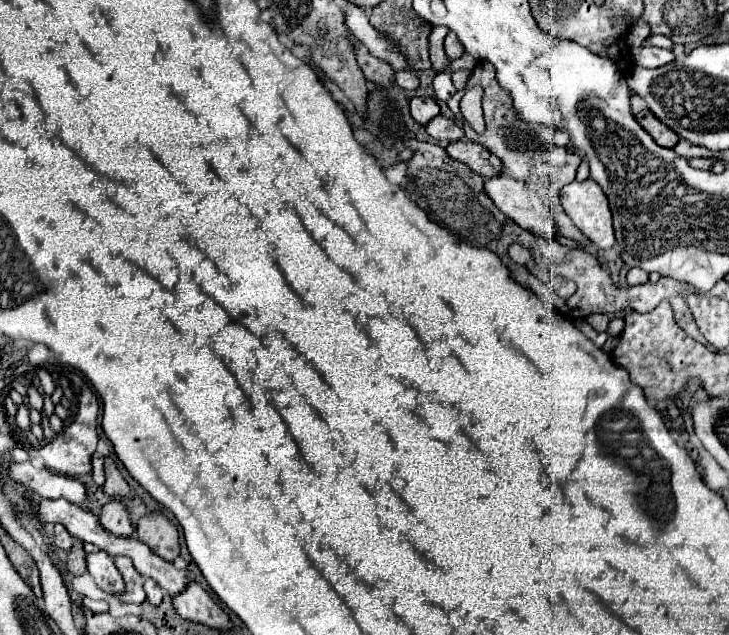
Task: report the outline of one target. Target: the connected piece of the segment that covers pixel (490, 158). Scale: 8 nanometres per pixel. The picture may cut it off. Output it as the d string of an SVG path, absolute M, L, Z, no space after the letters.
M455 141L447 147L447 153L451 155L451 159L461 161L465 165L469 165L475 173L479 173L481 177L497 177L501 175L501 161L497 155L493 155L491 151L487 151L483 145L473 143L473 141Z

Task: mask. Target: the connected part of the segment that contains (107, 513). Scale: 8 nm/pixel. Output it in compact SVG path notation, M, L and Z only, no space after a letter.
M111 501L107 505L103 505L101 515L99 515L99 525L113 533L115 537L129 537L133 533L131 521L129 521L129 513L127 509L121 505L121 501Z

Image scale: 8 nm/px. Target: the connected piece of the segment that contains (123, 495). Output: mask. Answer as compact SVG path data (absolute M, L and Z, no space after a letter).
M111 457L105 459L105 475L107 475L107 481L103 485L105 495L109 495L111 499L133 499L127 481L119 473L119 469L115 467L115 461Z

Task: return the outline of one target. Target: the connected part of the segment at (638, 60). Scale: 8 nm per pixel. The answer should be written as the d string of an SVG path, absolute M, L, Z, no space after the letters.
M651 45L635 47L635 49L631 51L631 57L633 57L635 65L639 65L639 67L649 67L649 69L663 67L663 65L667 65L667 63L671 63L671 61L675 59L673 51L659 49L659 47L651 47Z

